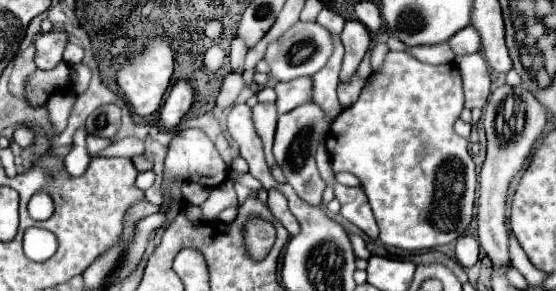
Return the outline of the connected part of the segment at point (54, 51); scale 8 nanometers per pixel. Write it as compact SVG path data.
M49 31L41 33L35 41L37 53L35 63L39 69L53 69L63 59L63 51L67 45L67 33L65 31Z

